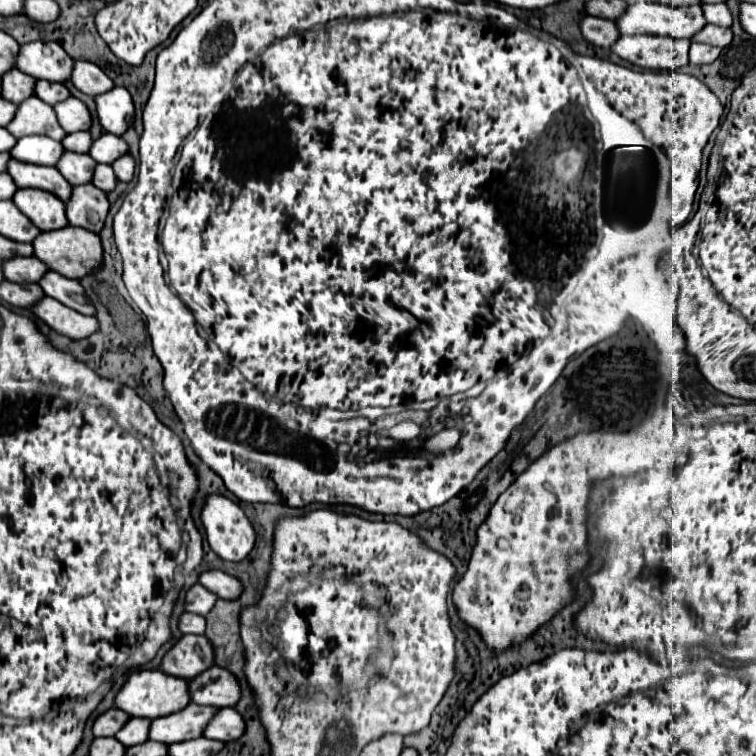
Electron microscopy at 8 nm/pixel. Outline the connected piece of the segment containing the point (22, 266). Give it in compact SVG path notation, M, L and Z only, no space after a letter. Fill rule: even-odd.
M12 257L10 261L2 261L2 271L8 281L14 283L38 283L48 267L38 257Z

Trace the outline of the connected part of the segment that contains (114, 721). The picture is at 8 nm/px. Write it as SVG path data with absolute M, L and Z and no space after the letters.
M118 707L108 709L106 713L102 713L96 721L94 721L94 737L114 737L130 719L130 715Z

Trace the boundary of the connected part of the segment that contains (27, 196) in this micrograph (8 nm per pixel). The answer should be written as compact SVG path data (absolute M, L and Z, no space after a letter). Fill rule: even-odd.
M18 189L12 201L40 231L62 229L68 225L66 205L48 191Z

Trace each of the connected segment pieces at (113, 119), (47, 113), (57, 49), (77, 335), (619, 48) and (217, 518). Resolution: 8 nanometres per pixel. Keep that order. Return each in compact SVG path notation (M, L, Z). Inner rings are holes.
M114 87L112 91L98 95L96 107L100 123L108 133L124 135L134 121L134 103L124 87Z
M30 97L18 105L18 113L14 121L6 127L16 139L26 135L46 135L50 139L62 141L66 131L60 127L54 107L44 103L38 97Z
M34 41L20 47L16 67L36 79L46 79L54 83L66 83L74 69L74 59L58 43Z
M52 297L40 299L36 307L30 307L30 309L56 333L66 335L70 339L86 339L98 331L96 317L86 317L78 311L72 311L70 307L64 307Z
M622 35L612 51L632 65L642 69L678 71L688 63L690 41L674 41L672 37Z
M208 495L202 523L212 551L224 561L242 561L254 547L256 533L244 511L222 495Z

